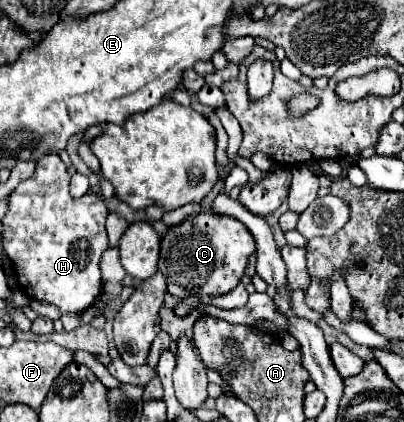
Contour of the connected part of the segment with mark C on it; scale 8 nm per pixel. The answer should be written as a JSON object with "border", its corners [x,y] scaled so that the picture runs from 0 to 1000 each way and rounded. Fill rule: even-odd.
{"border":[[[532,502],[463,512],[448,531],[423,536],[399,564],[394,640],[413,659],[413,687],[428,701],[458,697],[562,697],[577,687],[606,645],[611,611],[631,597],[626,555],[587,521]]]}

